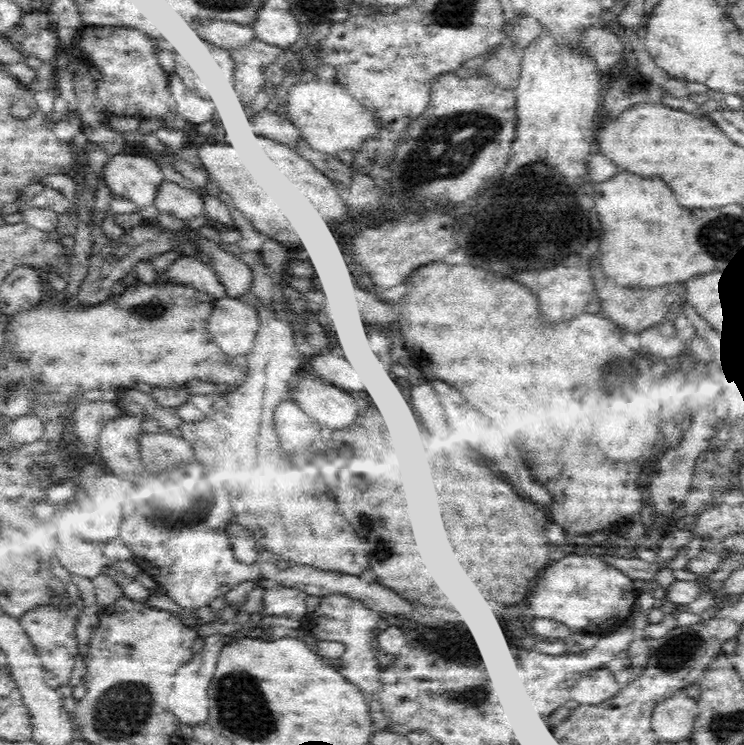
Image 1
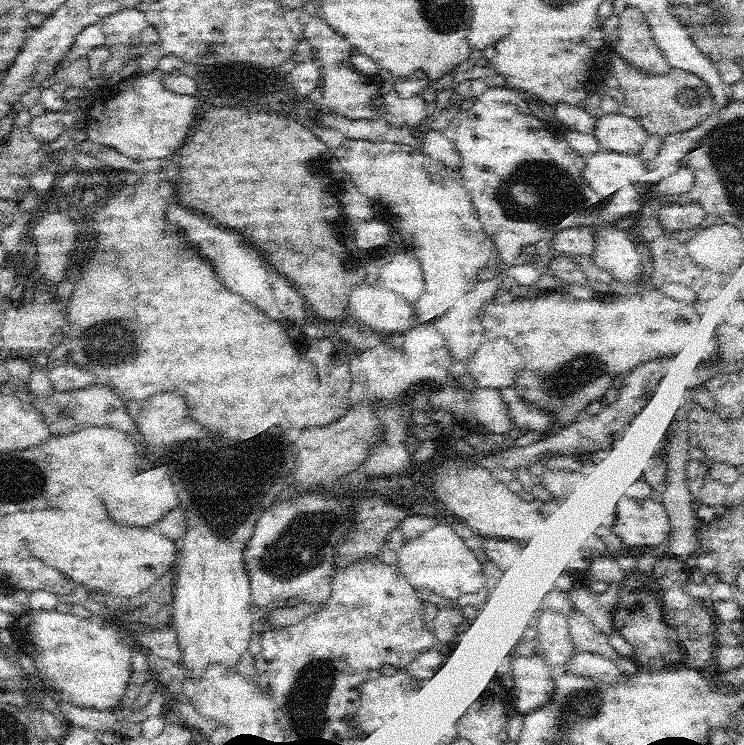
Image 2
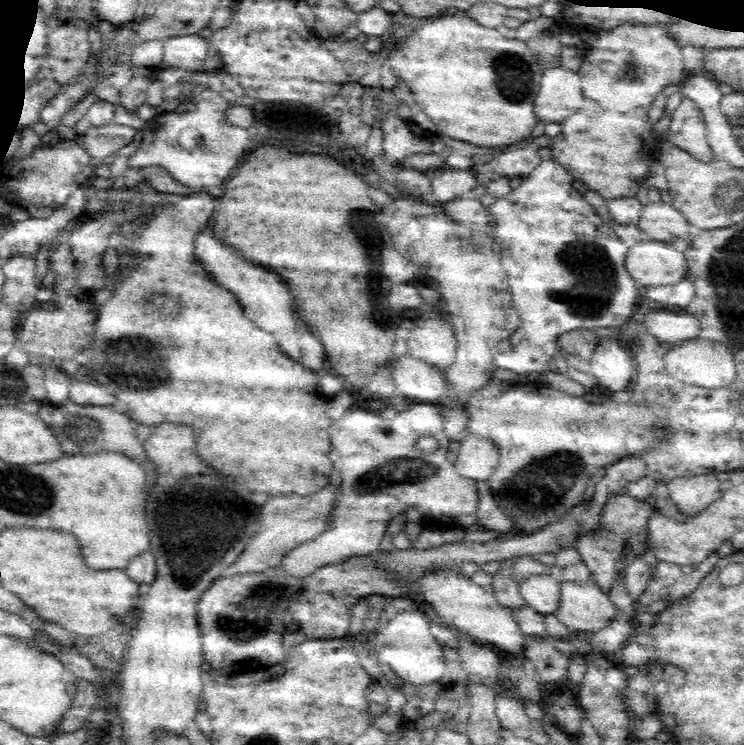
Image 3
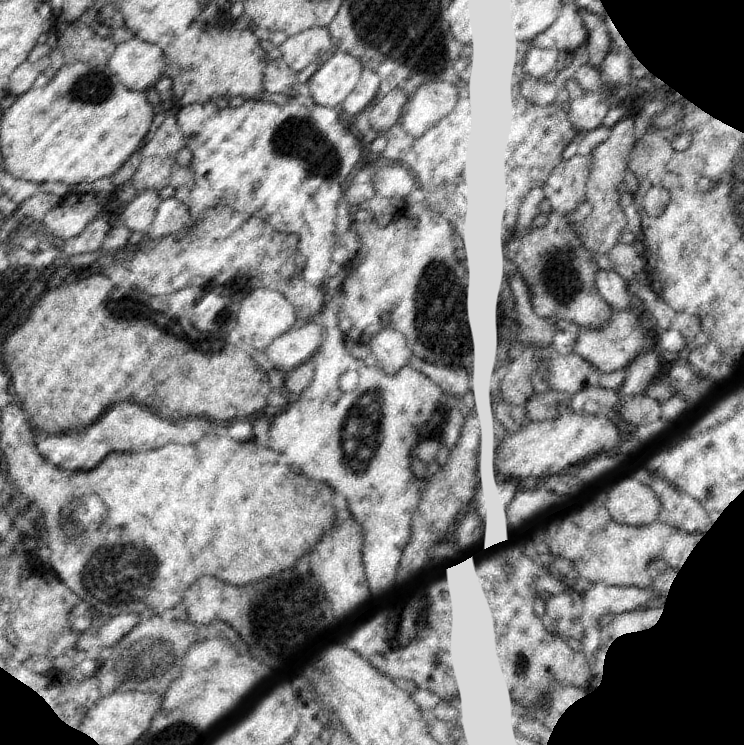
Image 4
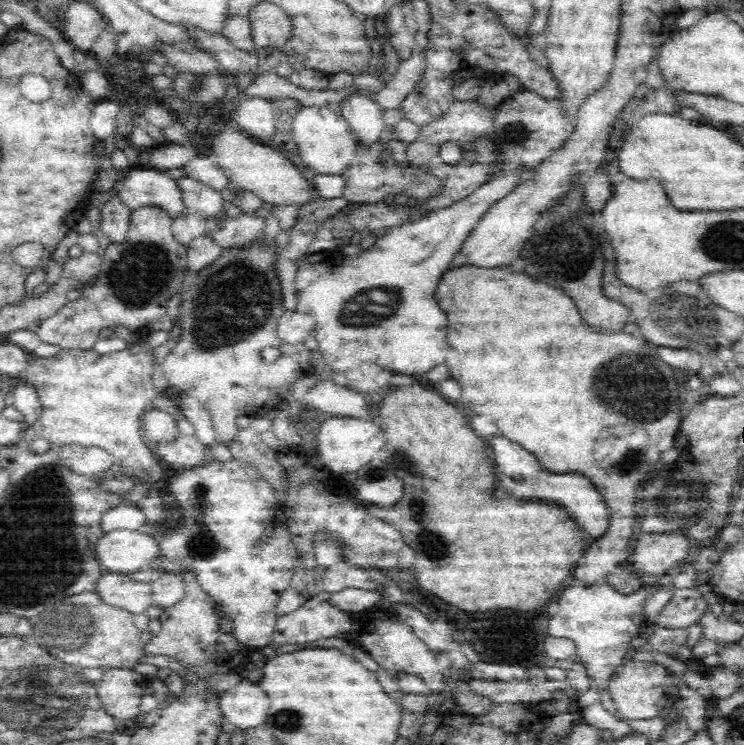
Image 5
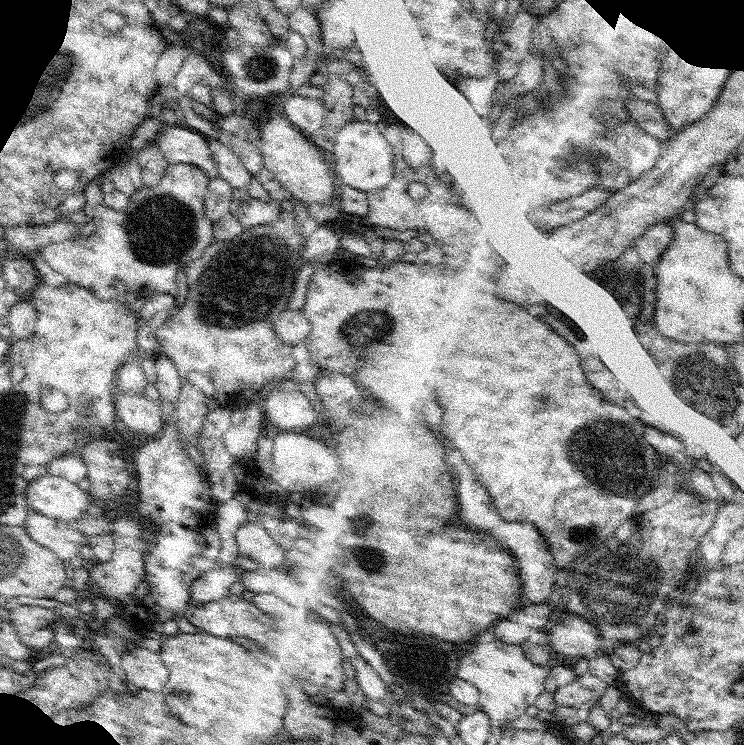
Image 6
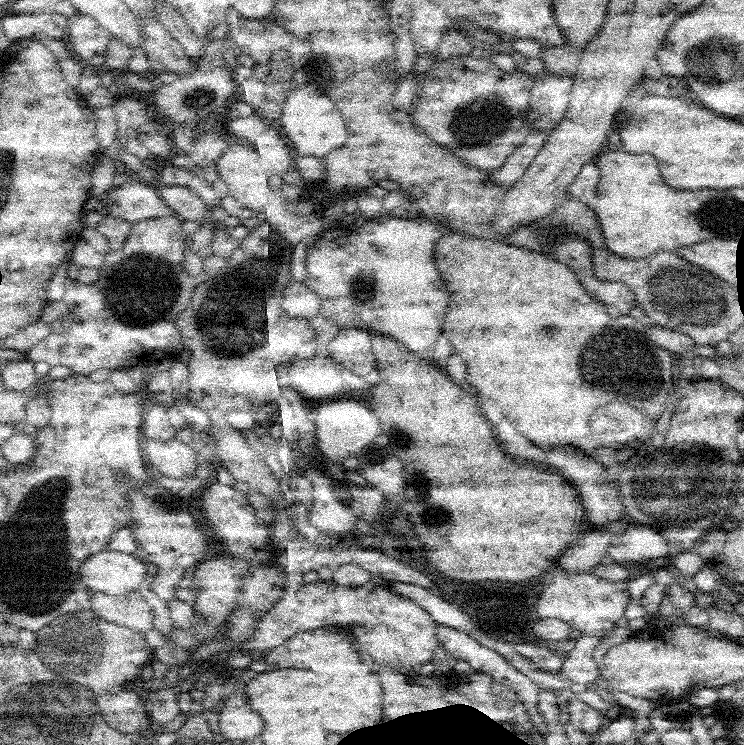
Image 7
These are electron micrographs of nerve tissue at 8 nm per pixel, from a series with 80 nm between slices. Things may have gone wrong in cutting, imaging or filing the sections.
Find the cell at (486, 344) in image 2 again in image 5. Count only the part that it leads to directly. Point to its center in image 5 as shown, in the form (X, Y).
(294, 328)

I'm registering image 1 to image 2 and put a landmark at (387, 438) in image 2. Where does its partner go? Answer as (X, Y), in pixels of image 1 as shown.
(369, 242)

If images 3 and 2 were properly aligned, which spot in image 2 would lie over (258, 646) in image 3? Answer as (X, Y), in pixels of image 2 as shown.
(299, 583)

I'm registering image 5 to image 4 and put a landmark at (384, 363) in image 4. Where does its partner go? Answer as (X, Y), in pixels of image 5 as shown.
(306, 329)

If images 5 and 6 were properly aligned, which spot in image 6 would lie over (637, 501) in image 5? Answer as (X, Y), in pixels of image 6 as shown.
(579, 574)

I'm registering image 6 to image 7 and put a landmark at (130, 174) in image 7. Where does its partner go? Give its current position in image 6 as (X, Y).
(181, 114)

